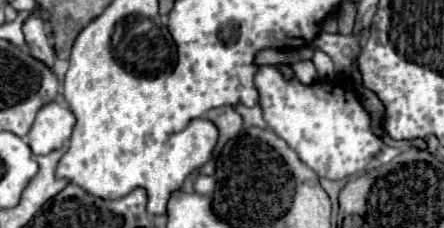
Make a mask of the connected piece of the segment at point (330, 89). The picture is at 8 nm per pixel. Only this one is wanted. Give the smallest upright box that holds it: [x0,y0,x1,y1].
[254,65,384,181]

